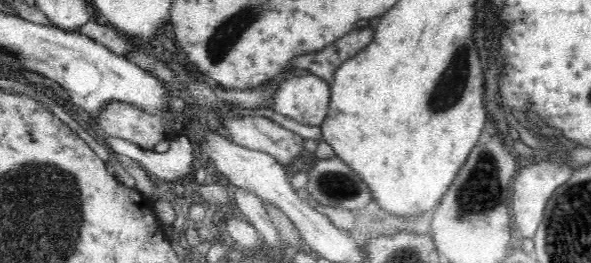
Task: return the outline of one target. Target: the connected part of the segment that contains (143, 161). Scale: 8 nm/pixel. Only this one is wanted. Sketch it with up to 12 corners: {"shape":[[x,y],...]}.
{"shape":[[89,124],[109,150],[131,157],[151,177],[188,178],[196,167],[188,136],[170,141],[166,152],[145,150],[105,135]]}

